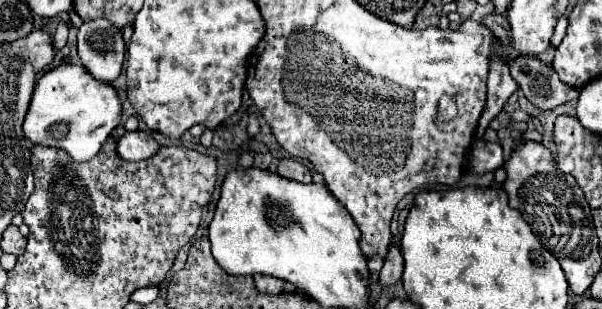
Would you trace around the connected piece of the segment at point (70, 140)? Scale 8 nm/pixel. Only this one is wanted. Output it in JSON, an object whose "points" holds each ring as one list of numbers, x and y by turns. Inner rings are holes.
{"points":[[59,65,37,81,23,133,35,145,57,147,67,151,75,161,87,161,97,155,119,123,121,101,111,83,95,79,83,65]]}

